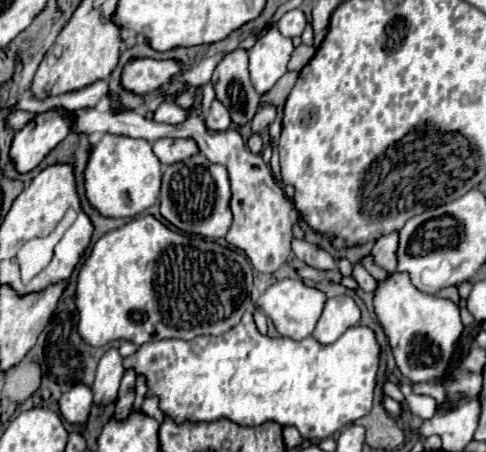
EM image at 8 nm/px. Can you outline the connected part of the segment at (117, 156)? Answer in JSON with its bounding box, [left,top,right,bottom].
[83,134,161,218]

